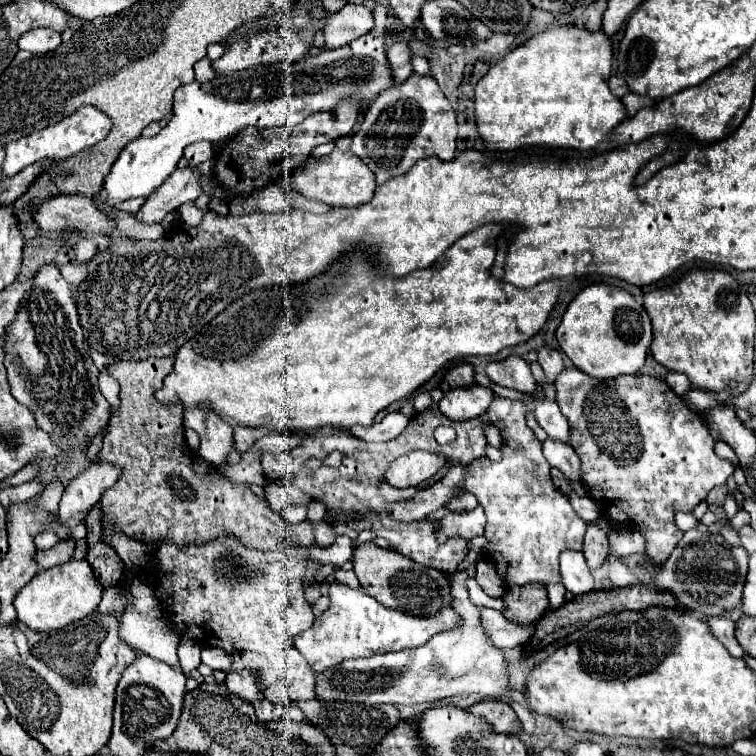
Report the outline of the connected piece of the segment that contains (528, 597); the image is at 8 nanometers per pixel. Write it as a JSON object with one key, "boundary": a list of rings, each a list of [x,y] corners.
{"boundary":[[[530,582],[518,588],[506,588],[502,598],[508,606],[504,616],[520,624],[536,622],[548,610],[548,592],[546,584],[542,582]]]}

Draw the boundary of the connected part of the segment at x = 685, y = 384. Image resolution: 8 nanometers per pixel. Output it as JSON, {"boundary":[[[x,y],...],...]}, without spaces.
{"boundary":[[[670,372],[670,374],[666,376],[666,384],[668,384],[678,396],[688,394],[688,390],[692,388],[688,376],[686,376],[686,374],[680,374],[680,372]]]}

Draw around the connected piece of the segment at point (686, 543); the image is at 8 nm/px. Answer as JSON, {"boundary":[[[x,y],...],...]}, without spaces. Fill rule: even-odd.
{"boundary":[[[688,530],[662,568],[648,568],[654,576],[652,584],[672,590],[676,600],[686,610],[702,616],[720,616],[742,606],[742,584],[748,572],[748,552],[744,548],[724,548],[716,542],[716,538],[720,536],[712,532]]]}

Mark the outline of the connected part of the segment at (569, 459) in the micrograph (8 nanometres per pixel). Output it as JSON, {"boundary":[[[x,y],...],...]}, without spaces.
{"boundary":[[[546,438],[542,442],[544,458],[550,462],[550,466],[558,468],[574,486],[574,492],[578,496],[586,496],[586,484],[582,484],[582,476],[578,472],[578,456],[574,448],[568,442],[560,442],[554,438]]]}

